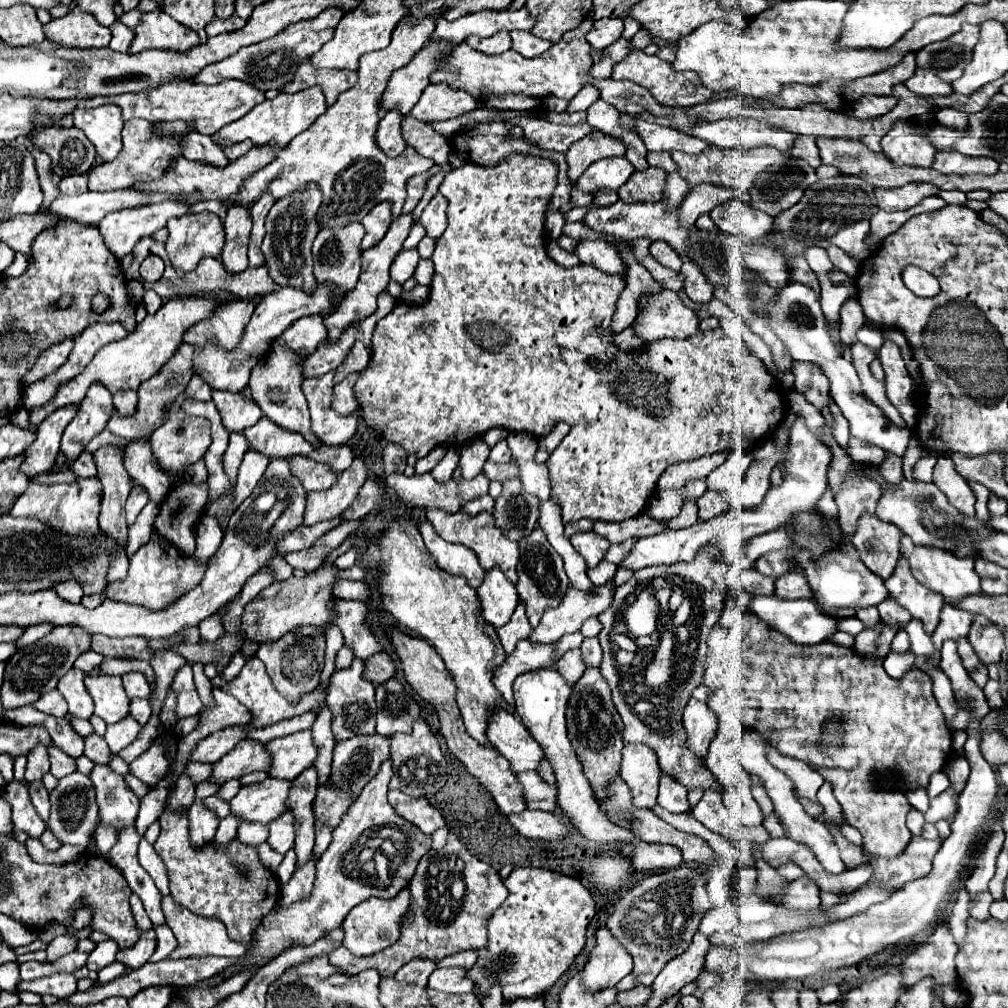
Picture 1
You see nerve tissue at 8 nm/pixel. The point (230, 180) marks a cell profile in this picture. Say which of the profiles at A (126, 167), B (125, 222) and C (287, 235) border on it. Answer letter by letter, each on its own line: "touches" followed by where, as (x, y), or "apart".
A: touches (161, 176)
B: touches (211, 199)
C: apart

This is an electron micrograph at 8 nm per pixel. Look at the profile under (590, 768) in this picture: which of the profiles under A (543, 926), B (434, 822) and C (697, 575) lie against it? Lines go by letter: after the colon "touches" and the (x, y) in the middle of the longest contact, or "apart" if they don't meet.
A: apart
B: apart
C: touches (613, 703)

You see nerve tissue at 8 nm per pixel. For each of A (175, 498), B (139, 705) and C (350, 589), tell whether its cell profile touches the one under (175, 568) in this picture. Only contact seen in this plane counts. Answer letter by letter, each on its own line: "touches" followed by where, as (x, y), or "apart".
A: touches (173, 544)
B: apart
C: apart

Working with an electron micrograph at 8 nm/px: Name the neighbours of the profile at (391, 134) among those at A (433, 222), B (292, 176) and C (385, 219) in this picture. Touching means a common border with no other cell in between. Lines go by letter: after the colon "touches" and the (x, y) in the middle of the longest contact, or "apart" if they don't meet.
A: apart
B: touches (378, 145)
C: apart

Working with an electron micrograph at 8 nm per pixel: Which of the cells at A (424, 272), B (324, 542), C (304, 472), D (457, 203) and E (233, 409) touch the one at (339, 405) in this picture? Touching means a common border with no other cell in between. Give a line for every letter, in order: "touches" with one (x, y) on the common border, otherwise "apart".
A: apart
B: apart
C: apart
D: touches (355, 393)
E: apart

